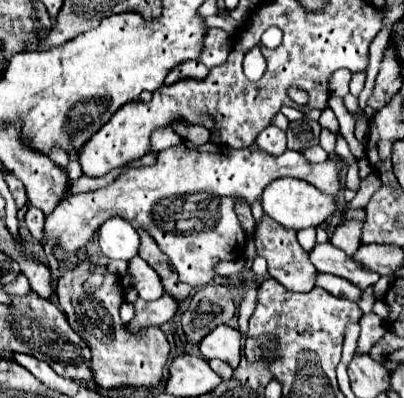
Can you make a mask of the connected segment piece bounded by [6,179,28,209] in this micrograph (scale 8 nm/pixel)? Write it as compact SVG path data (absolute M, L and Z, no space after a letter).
M12 179L12 181L6 181L6 183L8 183L8 187L10 187L10 193L12 193L12 197L14 197L14 201L16 201L18 209L20 209L20 207L24 207L24 205L28 203L28 197L26 197L26 189L24 189L22 181Z

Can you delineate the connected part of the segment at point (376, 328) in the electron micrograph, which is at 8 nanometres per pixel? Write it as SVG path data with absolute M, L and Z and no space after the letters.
M366 313L360 317L360 339L358 339L358 347L356 353L368 353L372 349L372 345L388 331L384 319L380 319L374 313Z

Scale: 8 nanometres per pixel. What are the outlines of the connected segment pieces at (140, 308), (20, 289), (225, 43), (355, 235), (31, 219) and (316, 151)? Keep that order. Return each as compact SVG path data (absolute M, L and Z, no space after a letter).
M166 293L164 297L160 297L156 301L138 299L134 303L134 307L136 307L136 317L128 323L130 331L138 331L138 329L144 329L150 325L160 327L178 313L178 301L174 301L174 297L170 293Z
M20 273L10 285L4 287L4 293L14 295L14 297L24 297L26 293L30 293L30 283L28 283L28 279Z
M211 28L204 37L204 49L200 61L206 67L222 65L230 53L230 35L220 28Z
M342 223L334 231L330 243L340 247L342 251L346 251L352 257L356 253L356 249L360 247L360 229L362 229L362 223Z
M30 205L28 213L26 213L26 227L30 229L32 237L36 237L38 241L44 239L44 219L46 219L46 215L40 209L36 209L34 205Z
M320 145L306 149L302 155L304 155L308 161L312 161L312 163L322 163L322 161L326 161L326 159L328 159L328 153L326 153Z

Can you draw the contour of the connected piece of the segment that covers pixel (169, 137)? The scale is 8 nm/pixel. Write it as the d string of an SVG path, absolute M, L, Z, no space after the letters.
M164 127L164 129L156 129L152 135L150 135L150 151L148 153L160 153L162 149L168 149L182 142L182 138L170 129L170 127Z

